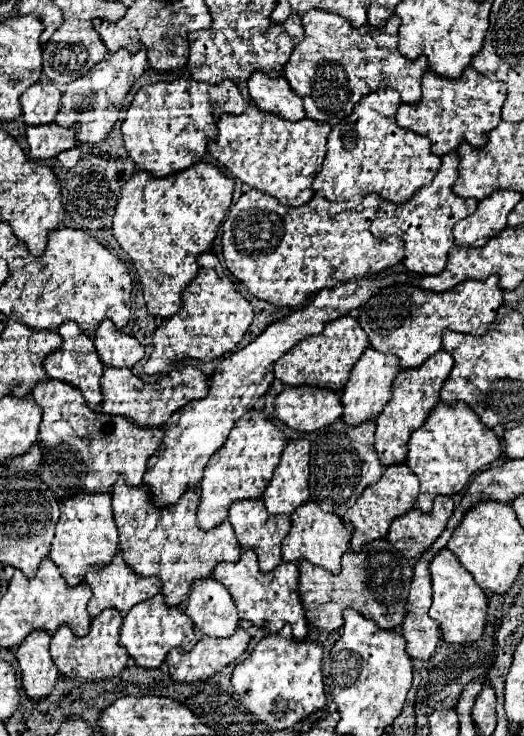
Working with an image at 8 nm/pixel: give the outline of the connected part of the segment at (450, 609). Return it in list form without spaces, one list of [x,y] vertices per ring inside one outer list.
[[[441,550],[431,562],[433,576],[433,606],[429,616],[439,622],[443,640],[449,644],[477,642],[487,624],[487,596],[475,584],[473,576],[461,566],[457,556],[451,550]]]

